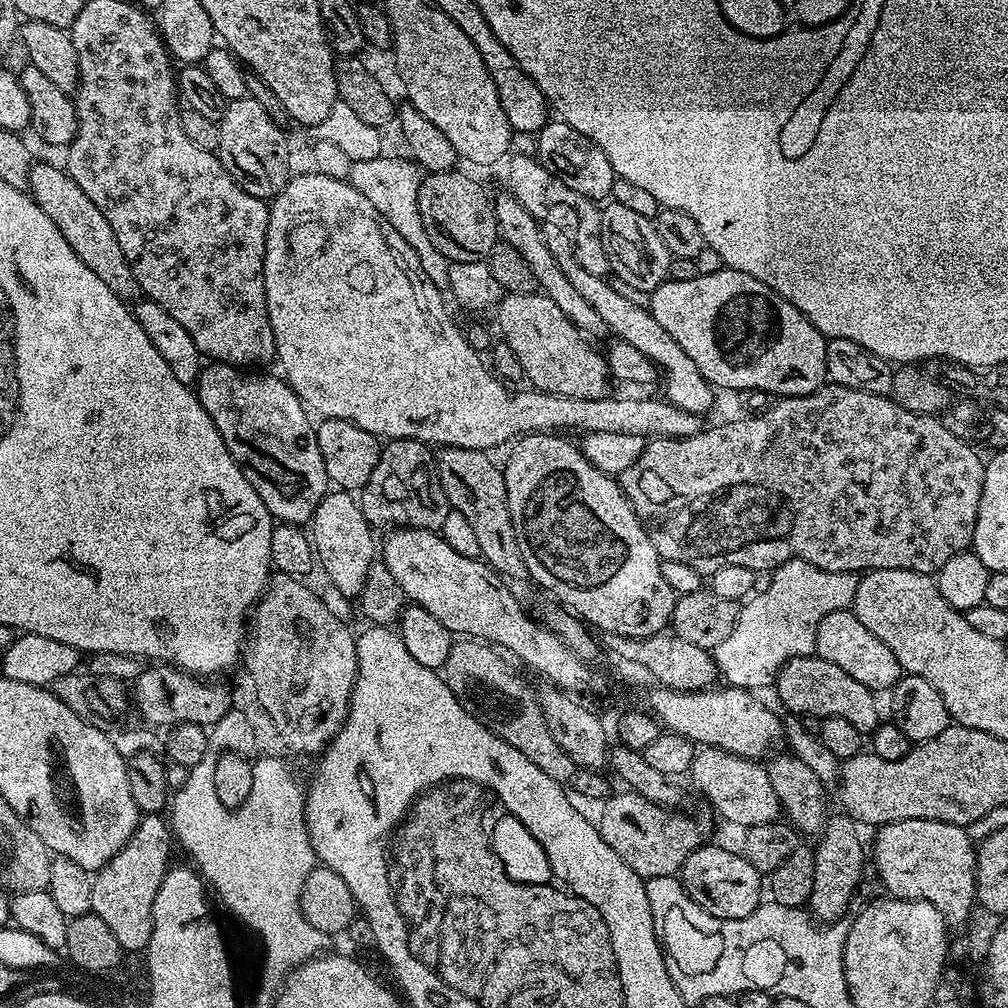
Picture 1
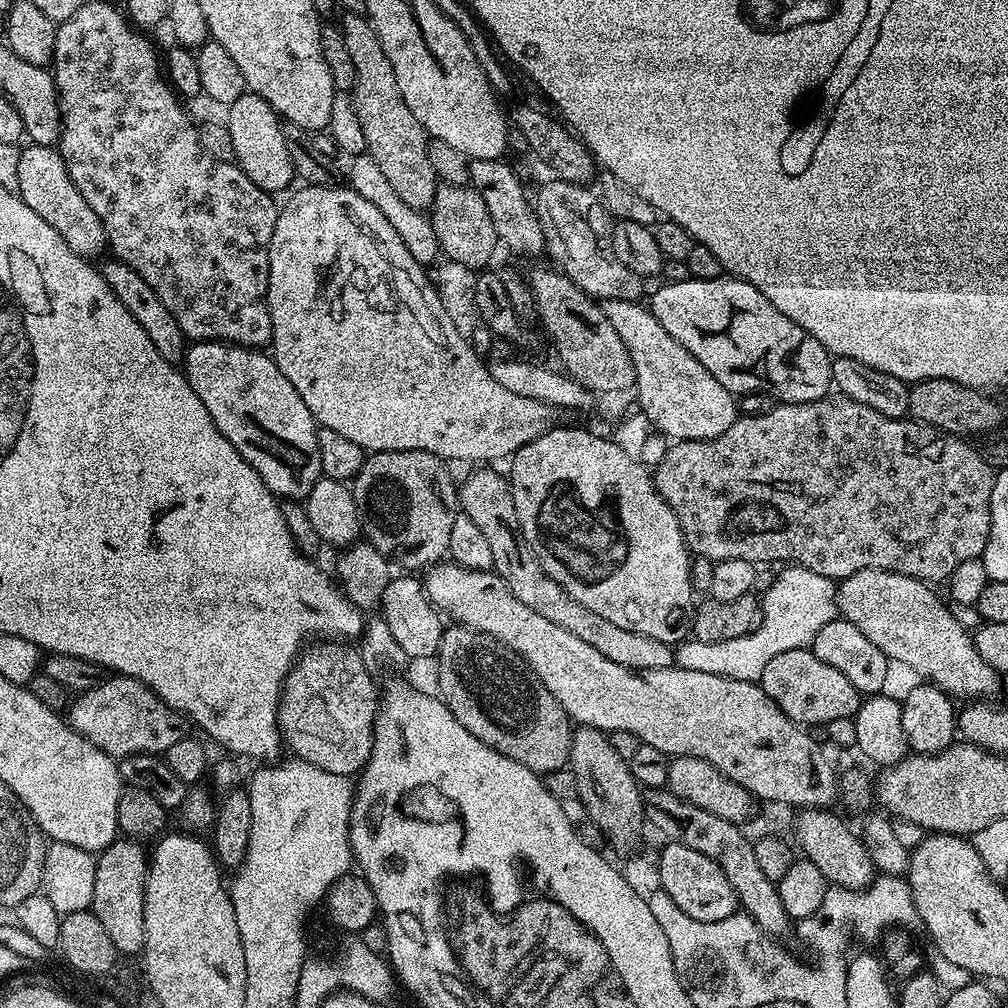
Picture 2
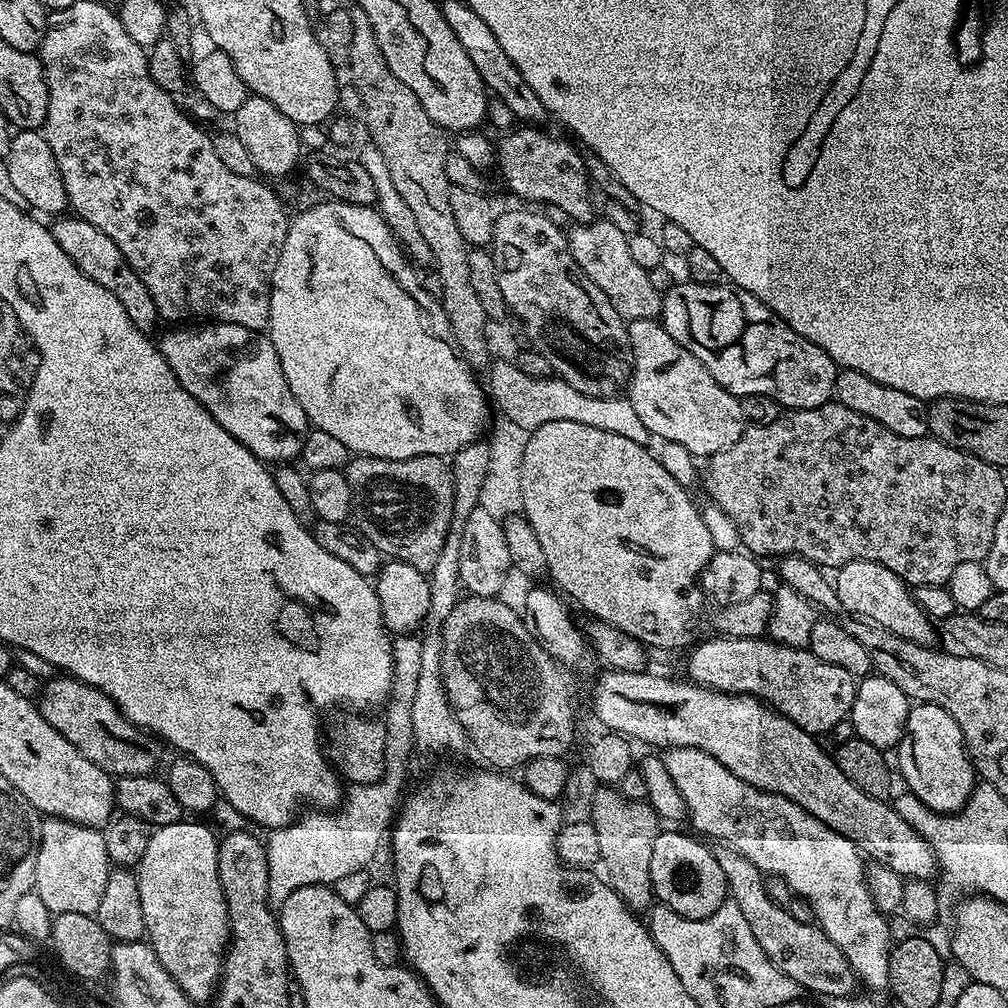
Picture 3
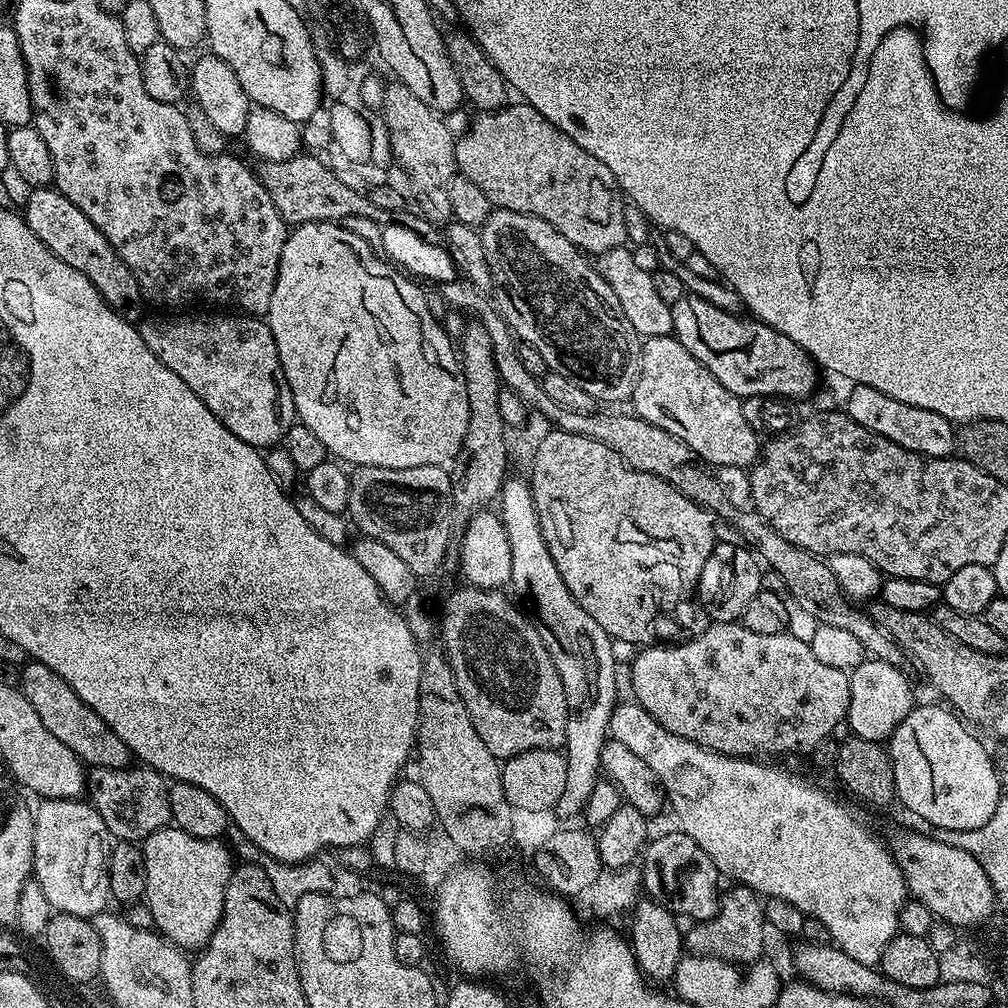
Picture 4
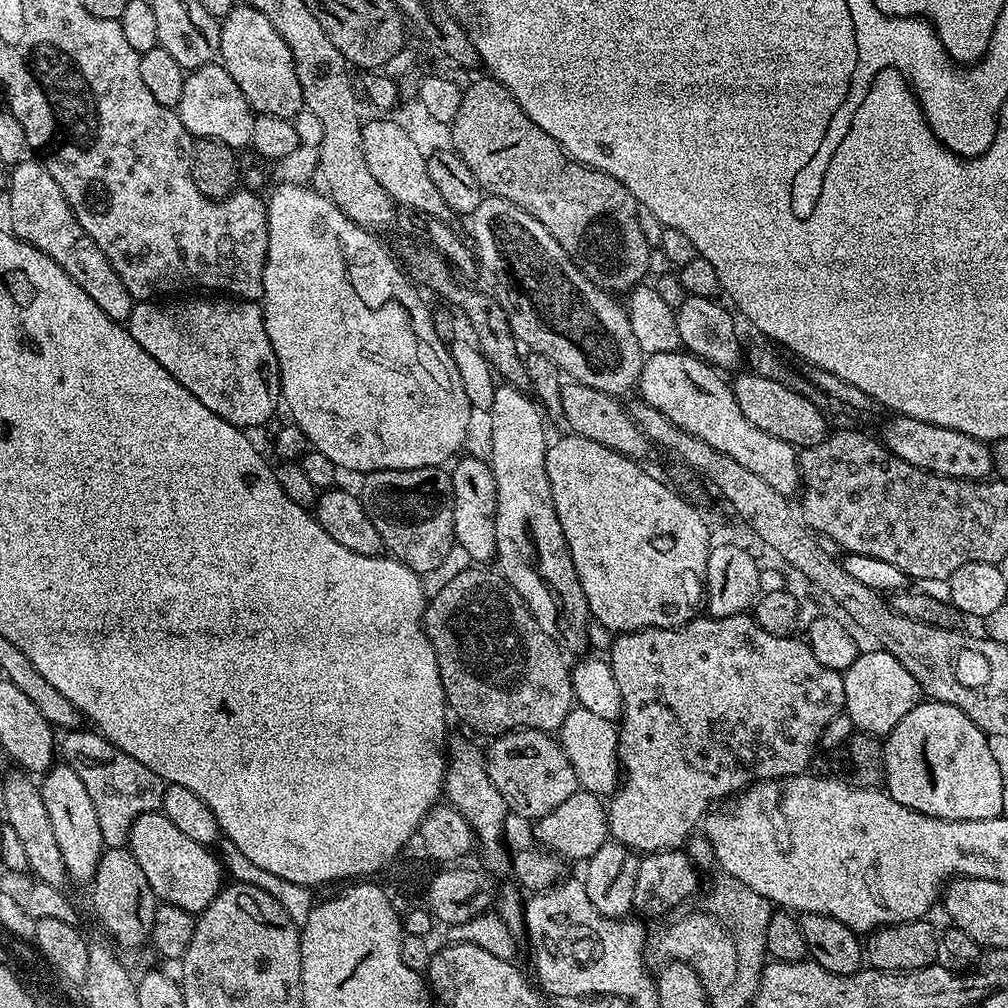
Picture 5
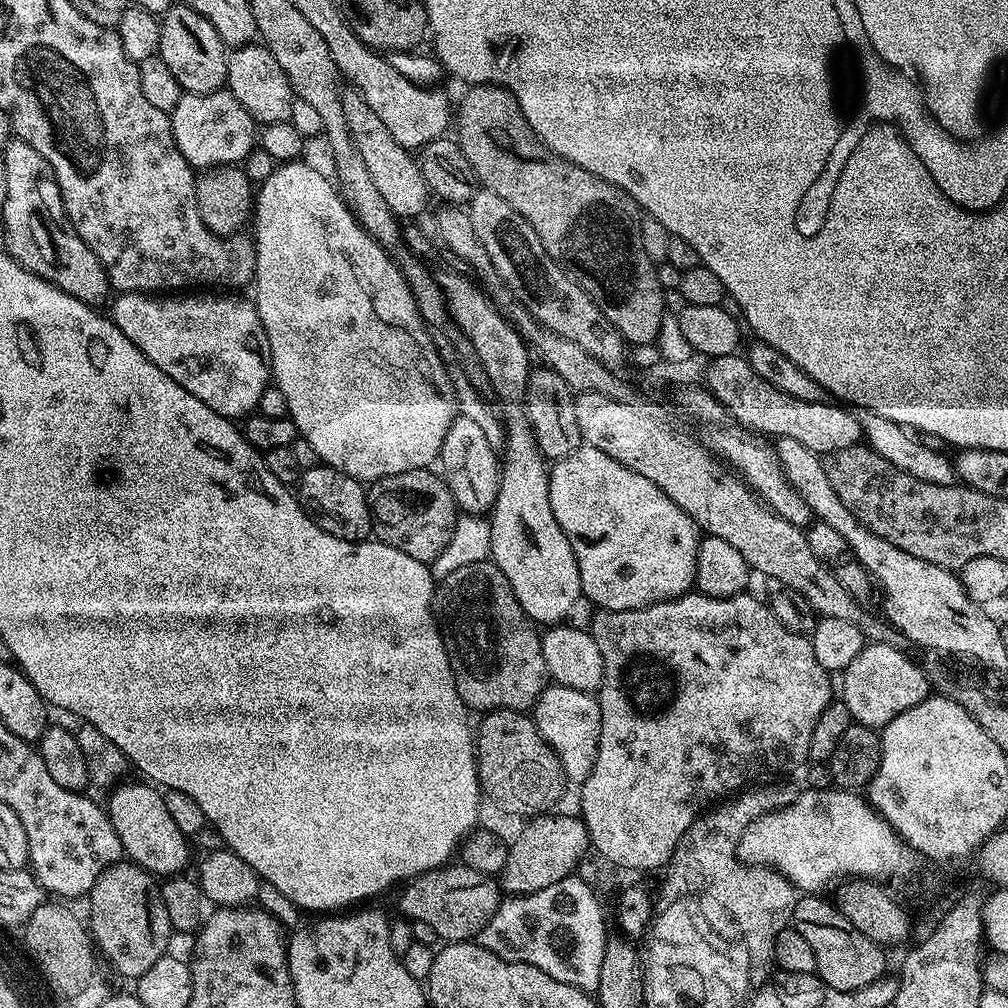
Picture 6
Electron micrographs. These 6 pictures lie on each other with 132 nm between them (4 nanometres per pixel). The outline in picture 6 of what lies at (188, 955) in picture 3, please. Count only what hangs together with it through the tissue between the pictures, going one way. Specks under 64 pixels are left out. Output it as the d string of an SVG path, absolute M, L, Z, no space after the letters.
M128 783L113 787L110 792L112 797L106 803L110 822L124 847L124 856L131 863L140 865L160 878L171 878L183 873L188 864L189 837L184 836L182 830L178 830L178 825L171 820L166 810L163 795L151 783Z

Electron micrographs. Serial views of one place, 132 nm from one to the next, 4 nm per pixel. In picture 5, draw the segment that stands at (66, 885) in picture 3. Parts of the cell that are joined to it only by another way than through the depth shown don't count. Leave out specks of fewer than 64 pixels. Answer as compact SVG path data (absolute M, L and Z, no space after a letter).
M63 762L53 763L39 781L42 802L46 802L46 814L50 814L50 826L54 826L54 838L58 838L58 850L62 852L62 862L66 862L69 881L74 885L87 885L94 878L100 854L104 851L102 830L98 830L98 814L94 814L94 802L90 802L90 794L86 794L86 785L70 766Z

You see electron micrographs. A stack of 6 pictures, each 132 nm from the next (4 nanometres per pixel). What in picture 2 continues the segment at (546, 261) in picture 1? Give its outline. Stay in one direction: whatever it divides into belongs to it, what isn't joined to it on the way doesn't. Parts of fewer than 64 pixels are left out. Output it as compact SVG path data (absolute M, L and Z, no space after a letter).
M478 159L469 161L470 182L473 188L480 193L483 202L487 206L490 218L494 221L497 241L518 253L530 256L544 252L544 231L540 220L536 216L531 199L516 176L515 172L503 159Z

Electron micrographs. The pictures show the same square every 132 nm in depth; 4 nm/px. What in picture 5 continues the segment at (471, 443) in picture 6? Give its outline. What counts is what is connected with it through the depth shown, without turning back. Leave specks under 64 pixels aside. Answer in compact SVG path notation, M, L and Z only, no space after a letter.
M461 455L450 468L454 498L454 534L456 544L466 550L470 560L484 566L489 563L487 560L491 561L496 555L498 490L491 463L487 459L479 460L476 456L463 456Z

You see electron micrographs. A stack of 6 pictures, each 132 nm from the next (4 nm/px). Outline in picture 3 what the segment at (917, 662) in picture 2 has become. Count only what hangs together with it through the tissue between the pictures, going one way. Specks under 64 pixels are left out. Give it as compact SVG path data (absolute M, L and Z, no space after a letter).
M855 560L846 562L841 568L835 569L834 587L836 597L843 611L848 611L847 615L852 618L867 620L869 624L877 624L894 634L898 638L906 638L915 644L931 645L936 632L933 621L918 606L913 589L905 584L894 570L886 570L878 562L869 560Z

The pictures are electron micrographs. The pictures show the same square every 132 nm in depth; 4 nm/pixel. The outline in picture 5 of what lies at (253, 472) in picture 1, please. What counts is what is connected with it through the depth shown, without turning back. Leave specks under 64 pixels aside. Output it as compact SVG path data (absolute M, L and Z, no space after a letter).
M188 298L177 299L180 300L177 304L164 304L168 302L157 302L155 299L133 303L132 313L126 321L126 327L134 338L134 342L138 342L138 346L142 346L142 350L146 350L146 354L150 354L150 358L154 358L154 362L158 362L158 366L166 369L179 384L186 386L190 390L190 394L194 394L194 398L198 398L198 402L202 402L202 406L206 406L206 410L214 410L214 414L218 414L218 418L230 422L235 428L241 430L249 430L248 428L256 428L259 424L266 423L275 414L276 407L278 409L281 407L282 397L280 395L280 371L274 354L274 346L270 346L270 338L266 334L263 307L255 300L239 300L236 298L184 299Z

